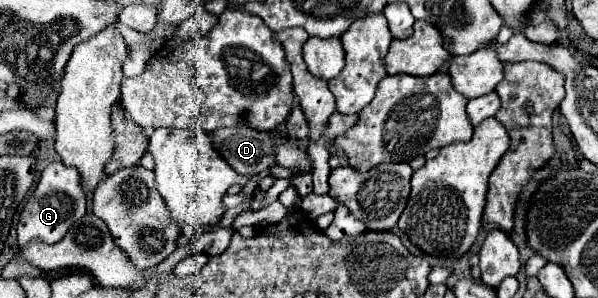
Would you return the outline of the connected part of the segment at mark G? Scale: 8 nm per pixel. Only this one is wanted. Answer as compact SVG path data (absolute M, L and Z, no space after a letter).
M52 162L46 166L46 170L40 176L40 182L32 196L28 198L20 222L18 222L18 246L24 248L32 240L40 240L44 244L56 244L64 238L68 228L78 222L82 216L86 216L86 198L82 188L78 186L78 172L76 168L64 166L62 162Z

